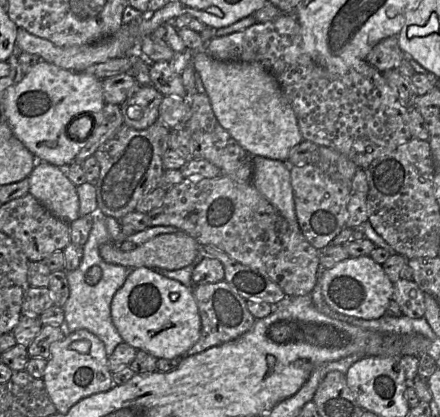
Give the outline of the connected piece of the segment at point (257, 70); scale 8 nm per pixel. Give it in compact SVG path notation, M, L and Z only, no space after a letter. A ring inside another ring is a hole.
M207 52L194 54L193 64L221 126L251 156L287 162L290 151L304 139L297 117L277 79L261 64L220 61Z

